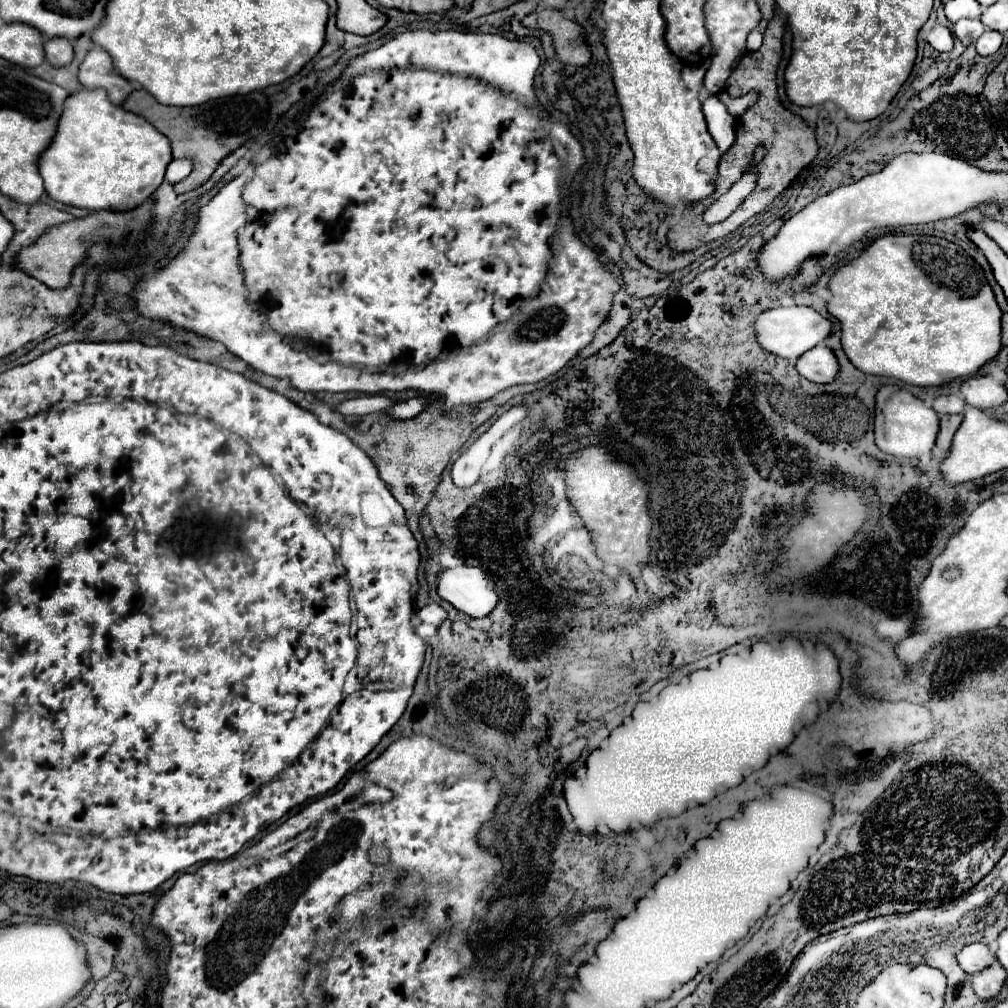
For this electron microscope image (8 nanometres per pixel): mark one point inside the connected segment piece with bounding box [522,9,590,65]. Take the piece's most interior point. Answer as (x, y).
(570, 48)

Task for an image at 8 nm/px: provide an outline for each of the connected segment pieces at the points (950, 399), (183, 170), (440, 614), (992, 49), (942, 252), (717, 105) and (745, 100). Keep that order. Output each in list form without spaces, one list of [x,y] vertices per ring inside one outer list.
[[[940,395],[934,399],[932,407],[938,415],[958,415],[958,413],[964,413],[966,401],[958,395]]]
[[[186,157],[184,159],[172,159],[170,165],[168,165],[168,169],[166,169],[166,181],[174,185],[174,183],[186,179],[190,175],[192,167],[194,167],[192,161],[186,159]]]
[[[438,603],[426,605],[426,607],[420,609],[416,615],[420,617],[420,621],[430,623],[430,625],[434,625],[434,627],[440,627],[440,625],[446,621],[446,617],[448,617],[448,613],[446,613]]]
[[[986,29],[982,37],[976,41],[976,51],[980,55],[994,55],[1000,49],[1000,45],[1002,45],[1002,33]]]
[[[886,235],[876,239],[858,259],[848,263],[846,267],[838,269],[830,281],[830,293],[832,299],[828,301],[828,311],[840,321],[842,325],[842,349],[846,357],[852,361],[856,369],[862,373],[870,375],[882,375],[882,377],[892,377],[896,381],[908,383],[908,385],[918,385],[918,387],[938,387],[944,383],[950,383],[958,377],[972,377],[976,371],[980,371],[988,361],[996,359],[998,353],[1002,351],[1002,311],[996,303],[994,291],[988,285],[982,267],[958,245],[940,239],[940,237],[924,237],[924,235]]]
[[[708,97],[702,103],[702,111],[708,123],[708,133],[716,141],[720,153],[726,153],[734,139],[736,139],[736,119],[724,109],[724,105],[718,101],[718,97]]]
[[[726,95],[722,101],[724,101],[724,105],[728,107],[728,111],[730,111],[734,117],[738,117],[738,115],[754,101],[754,95],[746,95],[746,97],[740,97],[740,99],[732,99],[732,97]]]

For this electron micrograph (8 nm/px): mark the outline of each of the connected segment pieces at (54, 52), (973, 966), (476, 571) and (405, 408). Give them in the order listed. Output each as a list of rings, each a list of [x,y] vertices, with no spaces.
[[[56,37],[56,39],[46,39],[44,43],[46,51],[46,61],[54,67],[66,67],[72,63],[74,53],[72,53],[72,43],[68,39]]]
[[[972,943],[972,945],[966,945],[958,955],[958,965],[968,973],[978,973],[978,969],[984,969],[988,965],[992,965],[994,957],[990,955],[988,947],[984,943]]]
[[[480,567],[446,569],[438,575],[438,595],[470,617],[486,617],[498,605],[494,581]]]
[[[414,397],[414,399],[408,399],[408,401],[396,403],[392,407],[392,411],[388,411],[388,415],[396,417],[396,419],[412,419],[412,417],[420,415],[428,405],[430,405],[430,399],[426,399],[426,397]]]

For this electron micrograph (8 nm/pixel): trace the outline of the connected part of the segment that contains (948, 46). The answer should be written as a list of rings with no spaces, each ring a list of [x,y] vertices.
[[[936,25],[930,33],[928,33],[928,39],[926,39],[938,53],[948,53],[952,51],[954,47],[954,37],[950,33],[948,27],[942,27],[942,25]]]

